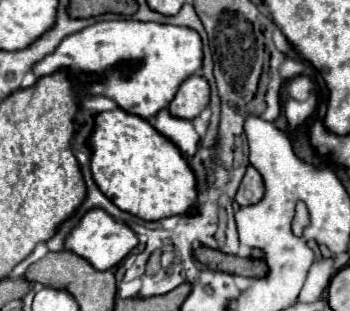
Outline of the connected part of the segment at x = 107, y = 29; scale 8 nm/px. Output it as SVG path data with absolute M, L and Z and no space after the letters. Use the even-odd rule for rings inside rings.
M119 19L101 21L91 25L91 29L85 27L83 31L65 37L51 55L33 67L33 73L41 77L69 69L77 75L93 75L95 81L89 81L87 87L79 87L79 93L109 97L125 111L151 121L171 103L179 85L201 69L201 59L201 39L193 29ZM125 67L131 69L129 75L123 73Z

